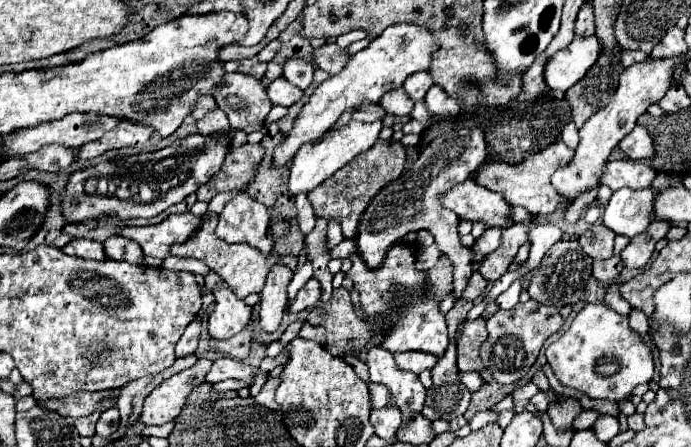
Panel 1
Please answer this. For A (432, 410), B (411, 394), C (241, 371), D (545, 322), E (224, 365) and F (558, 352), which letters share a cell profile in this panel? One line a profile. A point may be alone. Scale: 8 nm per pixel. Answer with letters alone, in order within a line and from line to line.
A
B
C E
D
F

